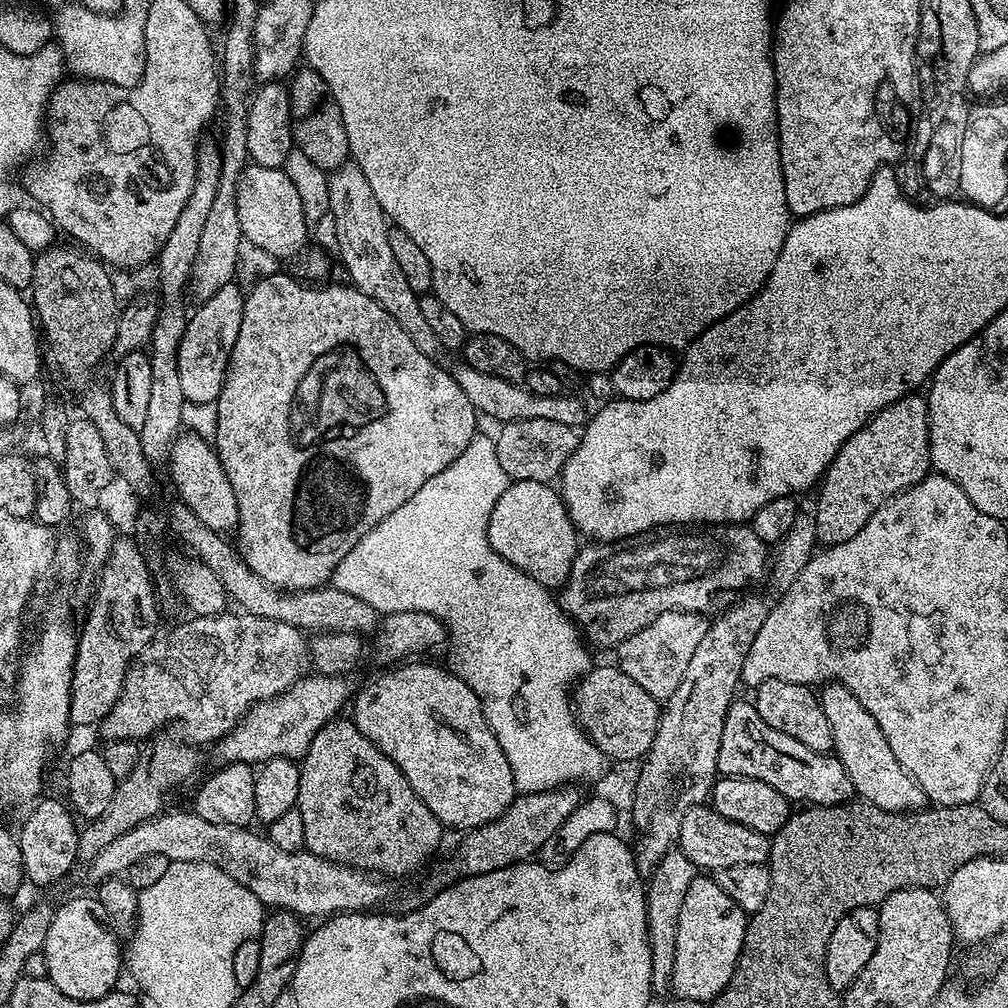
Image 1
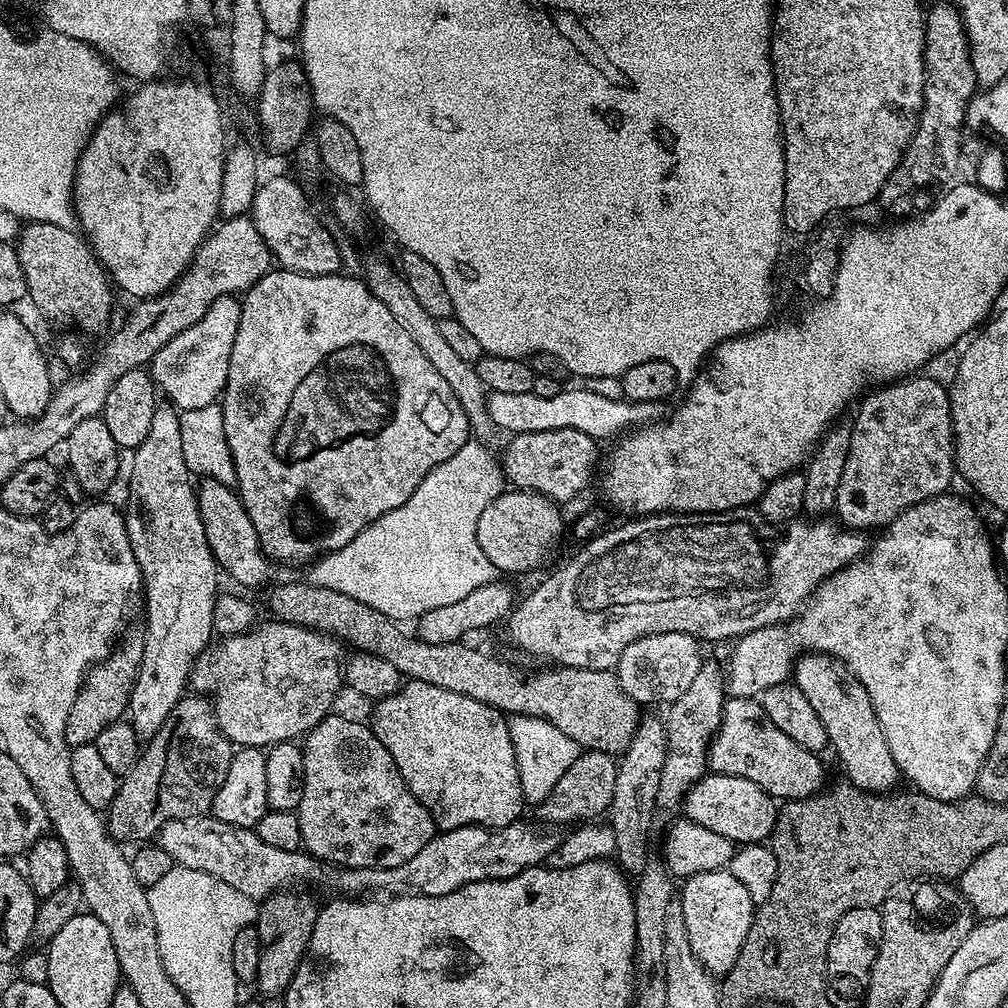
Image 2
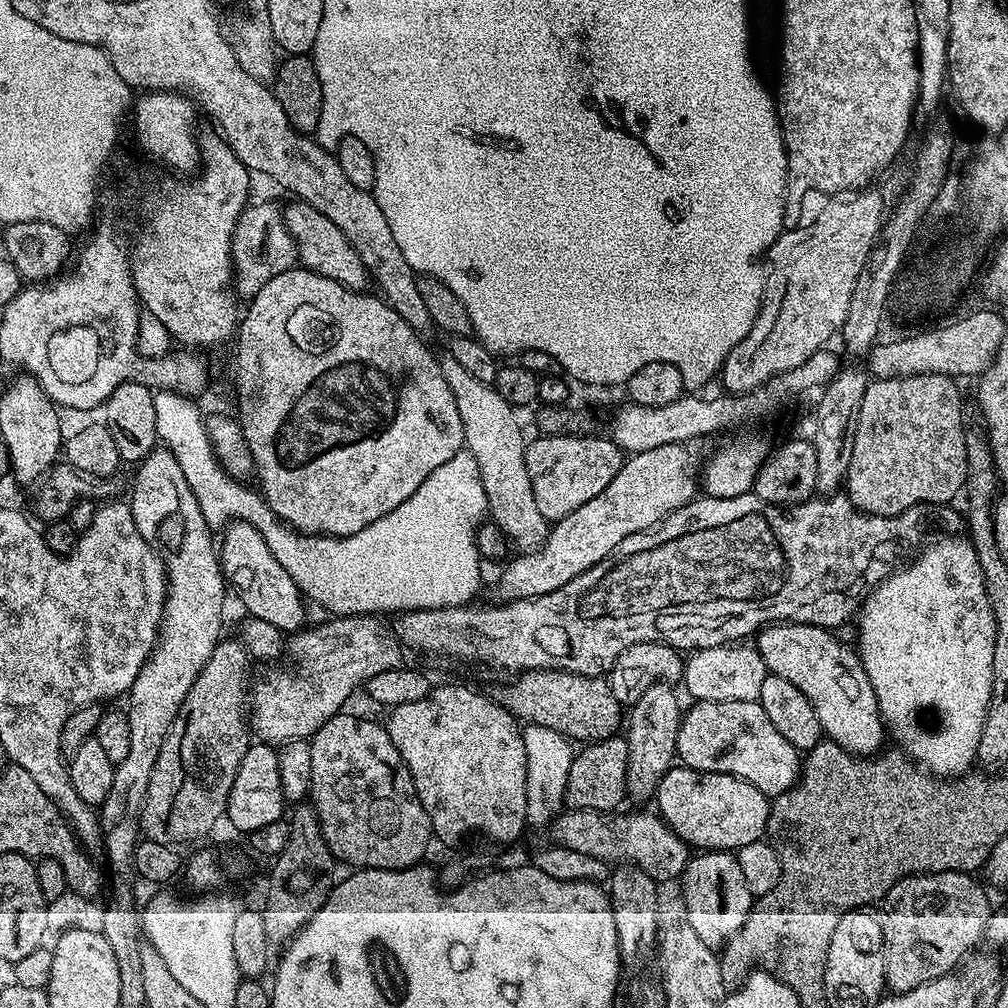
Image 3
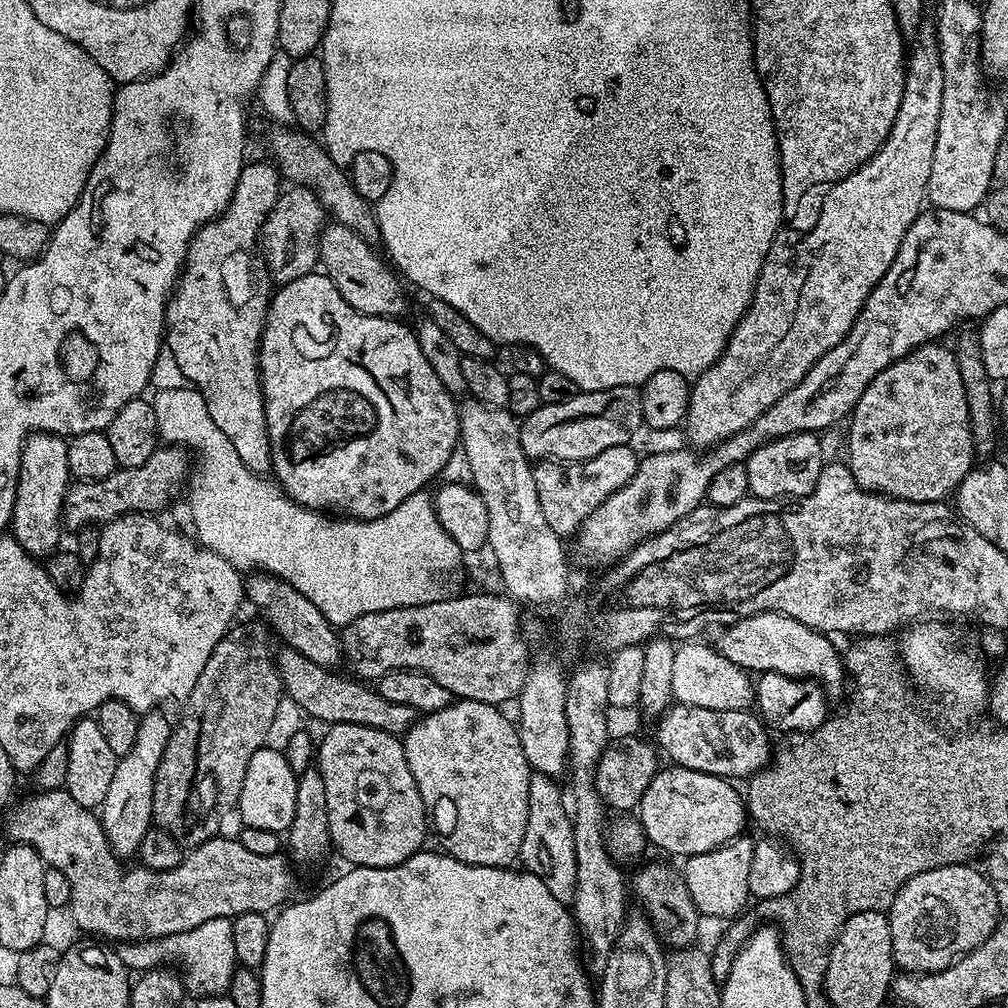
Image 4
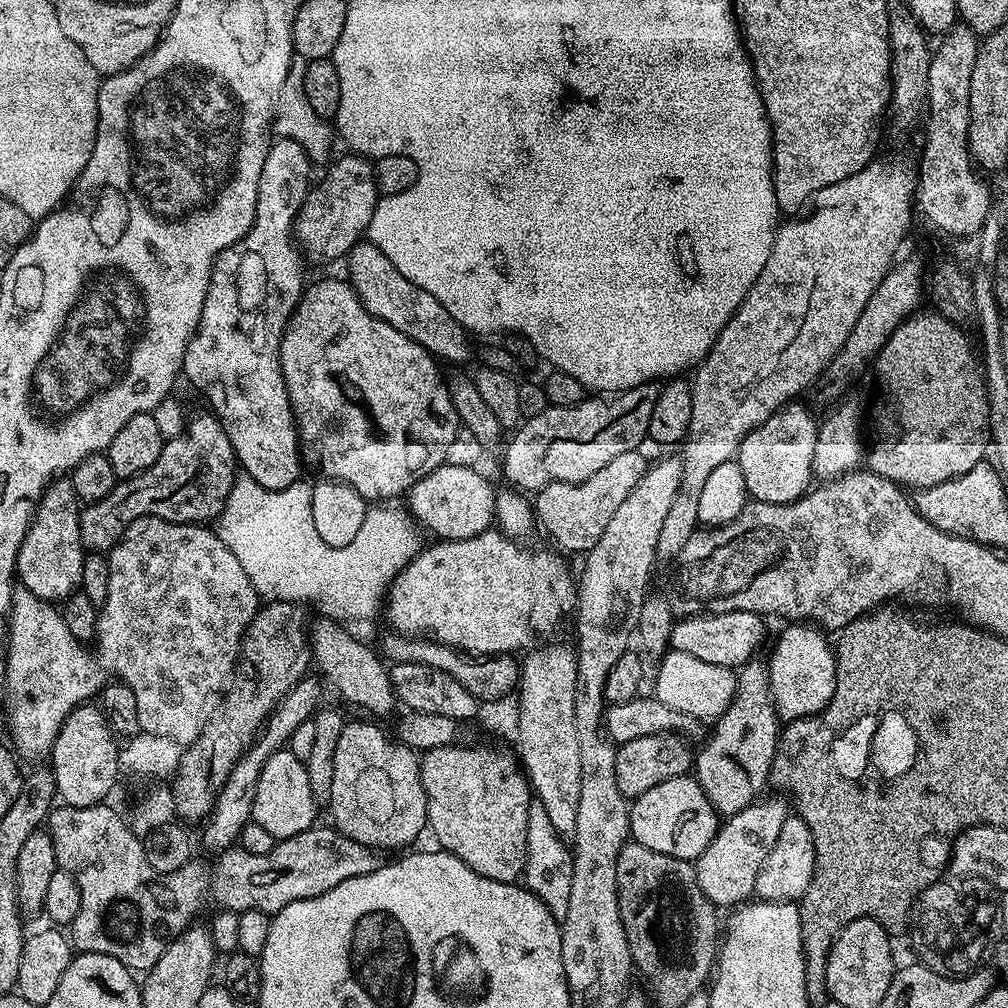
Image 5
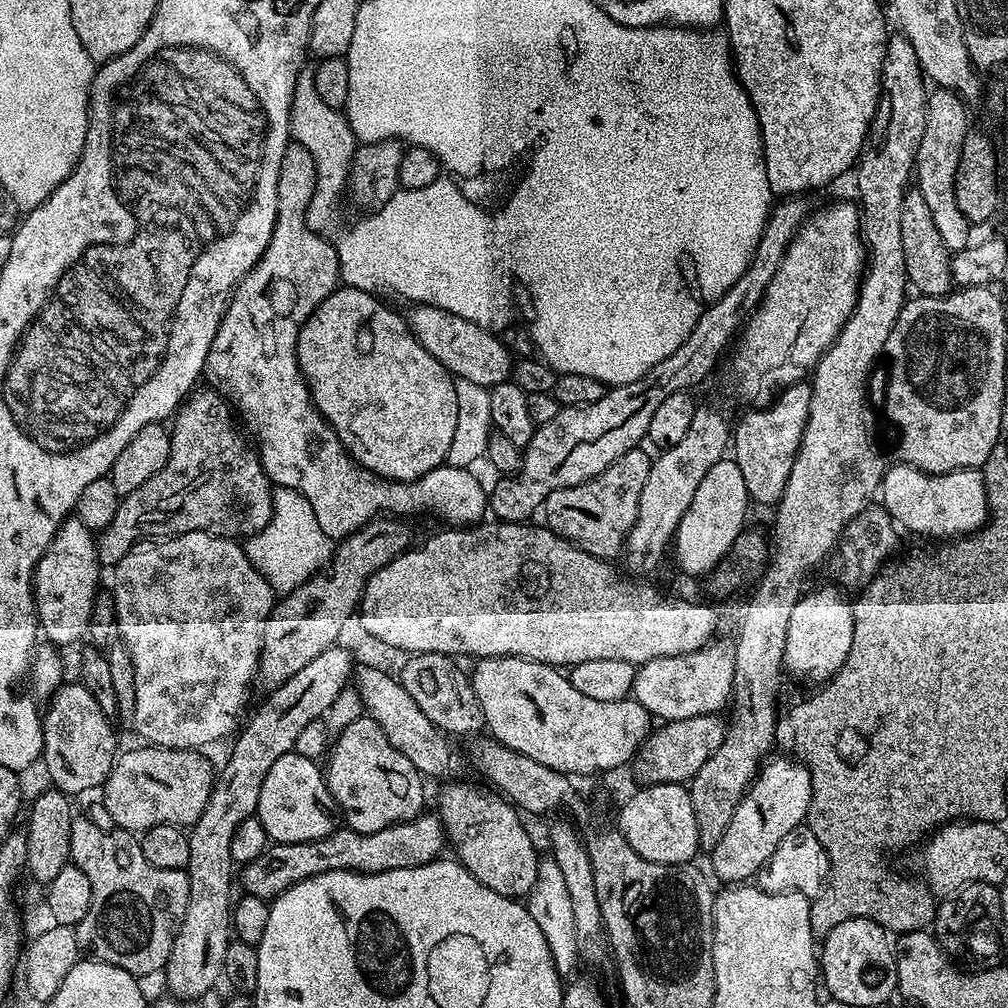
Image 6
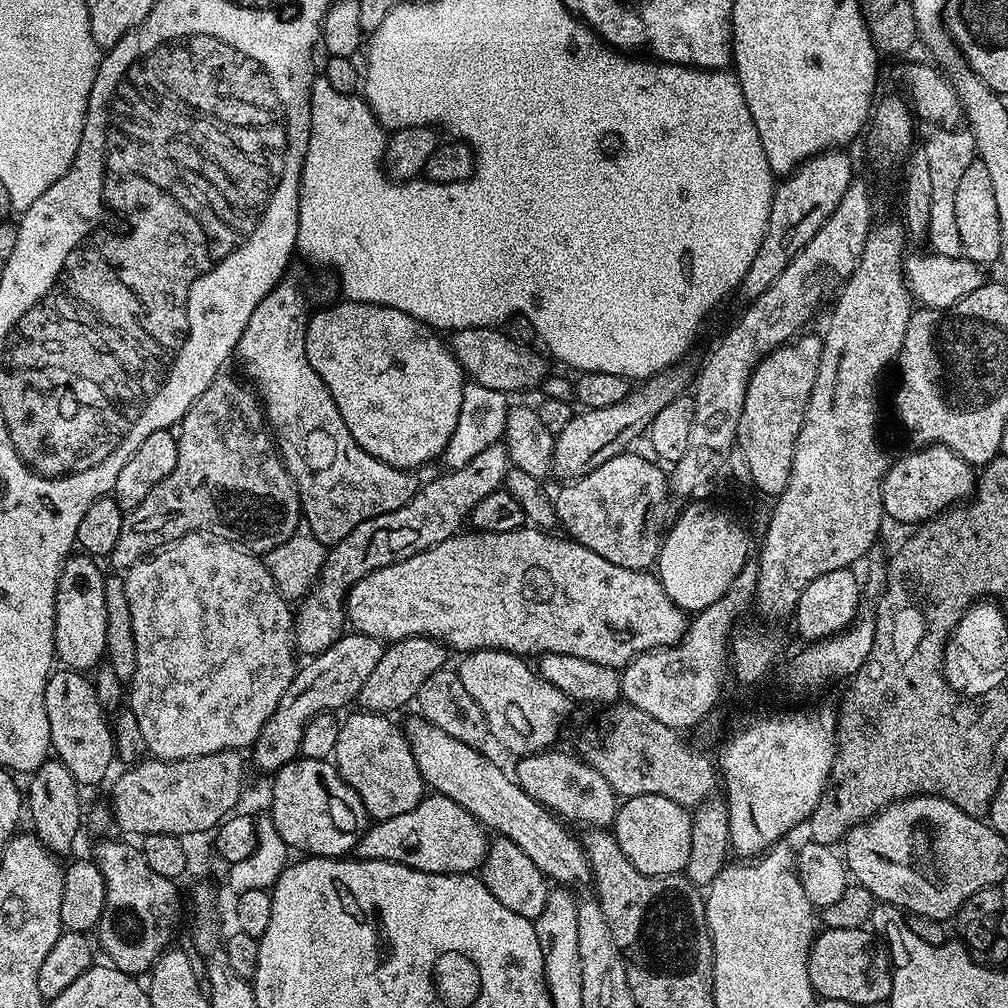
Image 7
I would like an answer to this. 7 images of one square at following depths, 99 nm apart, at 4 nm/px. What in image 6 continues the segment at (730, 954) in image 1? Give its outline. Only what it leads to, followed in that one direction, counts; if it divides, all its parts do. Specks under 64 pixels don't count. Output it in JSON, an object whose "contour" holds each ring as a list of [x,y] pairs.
{"contour":[[[769,759],[756,773],[756,778],[752,782],[751,788],[744,793],[734,810],[734,818],[730,818],[730,826],[726,826],[726,834],[722,834],[722,842],[711,849],[712,868],[716,871],[716,876],[728,886],[740,886],[751,881],[760,867],[774,854],[778,842],[782,842],[782,834],[790,834],[794,826],[805,823],[808,818],[808,807],[812,797],[812,783],[810,774],[803,764],[792,760]]]}

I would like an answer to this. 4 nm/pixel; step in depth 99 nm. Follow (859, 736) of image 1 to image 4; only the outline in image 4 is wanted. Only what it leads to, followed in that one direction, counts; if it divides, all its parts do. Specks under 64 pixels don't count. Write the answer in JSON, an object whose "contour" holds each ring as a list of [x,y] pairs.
{"contour":[[[759,612],[753,616],[741,616],[735,622],[721,627],[714,641],[717,652],[730,662],[747,670],[752,674],[777,672],[783,676],[793,676],[795,680],[814,680],[829,697],[835,698],[840,691],[846,688],[846,673],[844,671],[844,657],[841,649],[831,644],[829,637],[822,632],[815,632],[810,626],[798,622],[781,612]]]}

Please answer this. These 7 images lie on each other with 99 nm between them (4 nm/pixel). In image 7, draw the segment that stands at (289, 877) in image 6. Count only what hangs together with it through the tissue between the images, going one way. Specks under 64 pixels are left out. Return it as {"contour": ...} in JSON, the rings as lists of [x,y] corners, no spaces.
{"contour":[[[428,794],[418,806],[414,806],[414,810],[377,820],[363,829],[354,852],[361,860],[385,860],[430,874],[462,876],[475,873],[483,865],[489,843],[490,836],[484,825],[458,806],[458,802],[439,794]]]}

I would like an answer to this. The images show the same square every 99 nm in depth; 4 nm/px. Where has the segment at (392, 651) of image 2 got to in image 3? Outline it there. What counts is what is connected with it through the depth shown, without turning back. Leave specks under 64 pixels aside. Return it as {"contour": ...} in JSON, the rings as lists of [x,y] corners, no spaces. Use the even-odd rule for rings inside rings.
{"contour":[[[539,668],[519,673],[509,684],[494,693],[497,704],[525,725],[548,727],[573,741],[591,742],[617,735],[622,724],[622,706],[614,698],[607,679],[558,672],[555,668]],[[621,712],[621,716],[620,716]],[[525,720],[525,721],[524,721]],[[573,736],[573,737],[572,737]]]}

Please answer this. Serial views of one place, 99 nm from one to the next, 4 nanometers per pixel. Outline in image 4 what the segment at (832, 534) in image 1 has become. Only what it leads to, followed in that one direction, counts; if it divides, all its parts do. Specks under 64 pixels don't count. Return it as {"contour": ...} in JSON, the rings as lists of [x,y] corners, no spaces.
{"contour":[[[940,342],[924,344],[879,372],[866,386],[862,398],[858,398],[852,407],[852,415],[846,427],[846,463],[854,474],[854,482],[858,482],[858,486],[866,492],[878,492],[893,500],[939,504],[955,493],[957,486],[974,467],[974,449],[966,410],[966,390],[962,390],[962,374],[958,374],[955,351],[951,347],[943,348]]]}

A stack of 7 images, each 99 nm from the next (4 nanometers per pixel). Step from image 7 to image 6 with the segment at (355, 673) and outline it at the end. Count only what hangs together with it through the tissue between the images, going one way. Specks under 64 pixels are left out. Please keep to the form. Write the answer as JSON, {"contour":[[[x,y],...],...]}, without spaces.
{"contour":[[[333,646],[322,650],[322,654],[318,654],[314,662],[302,666],[302,670],[294,674],[294,678],[282,682],[282,686],[271,689],[265,695],[268,697],[257,706],[252,717],[247,717],[246,723],[231,741],[232,753],[229,754],[224,769],[221,772],[219,769],[215,777],[210,802],[206,804],[206,810],[202,812],[198,822],[191,825],[188,832],[190,862],[186,869],[190,882],[190,898],[186,902],[184,921],[176,932],[168,964],[162,973],[162,979],[168,983],[168,988],[172,991],[169,993],[177,1000],[199,1001],[200,996],[206,995],[216,983],[221,983],[226,962],[226,946],[230,943],[230,917],[234,903],[234,895],[232,896],[231,892],[234,865],[230,858],[230,841],[234,838],[234,830],[238,830],[238,826],[246,822],[246,818],[256,815],[258,794],[262,794],[262,781],[266,778],[270,766],[274,766],[274,762],[278,762],[282,754],[293,751],[302,729],[310,726],[310,722],[321,719],[324,712],[330,710],[334,698],[338,698],[338,694],[342,694],[342,690],[349,687],[354,676],[354,663],[352,664],[351,654],[340,647]]]}

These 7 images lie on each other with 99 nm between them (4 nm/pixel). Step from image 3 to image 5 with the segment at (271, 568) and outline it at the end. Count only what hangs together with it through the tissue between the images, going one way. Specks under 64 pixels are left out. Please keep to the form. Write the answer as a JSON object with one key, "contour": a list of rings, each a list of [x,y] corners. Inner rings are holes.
{"contour":[[[320,618],[310,628],[310,647],[315,667],[320,667],[319,675],[325,681],[329,680],[340,691],[344,700],[373,712],[376,716],[388,716],[395,708],[398,701],[392,691],[392,677],[385,661],[372,648],[367,648],[356,636],[347,632],[343,623],[331,618]],[[380,660],[381,661],[380,661]],[[384,664],[385,668],[384,668]],[[324,676],[325,677],[324,677]]]}

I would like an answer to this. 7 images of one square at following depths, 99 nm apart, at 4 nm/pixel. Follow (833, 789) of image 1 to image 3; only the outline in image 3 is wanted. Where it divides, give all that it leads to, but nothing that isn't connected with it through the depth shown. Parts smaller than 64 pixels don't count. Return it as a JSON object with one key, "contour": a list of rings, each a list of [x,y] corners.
{"contour":[[[698,700],[691,706],[689,712],[687,709],[683,713],[676,743],[676,754],[683,767],[736,776],[769,798],[780,796],[796,785],[802,767],[801,753],[778,734],[759,700]]]}

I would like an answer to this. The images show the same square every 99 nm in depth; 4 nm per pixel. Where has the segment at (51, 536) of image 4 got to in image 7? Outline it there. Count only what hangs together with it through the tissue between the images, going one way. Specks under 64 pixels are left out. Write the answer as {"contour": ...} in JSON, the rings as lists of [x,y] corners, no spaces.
{"contour":[[[73,554],[64,561],[54,610],[55,659],[65,669],[87,673],[96,663],[105,659],[106,650],[106,590],[104,589],[105,569],[99,568],[91,556]]]}

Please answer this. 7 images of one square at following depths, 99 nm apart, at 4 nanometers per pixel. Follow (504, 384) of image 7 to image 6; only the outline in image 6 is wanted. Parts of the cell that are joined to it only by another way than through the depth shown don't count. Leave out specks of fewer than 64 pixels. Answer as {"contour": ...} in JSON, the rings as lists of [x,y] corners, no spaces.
{"contour":[[[413,304],[407,309],[408,329],[414,338],[455,378],[466,378],[466,382],[478,382],[478,386],[491,388],[509,379],[512,374],[514,357],[495,331],[466,322],[458,314],[438,310],[436,306]]]}

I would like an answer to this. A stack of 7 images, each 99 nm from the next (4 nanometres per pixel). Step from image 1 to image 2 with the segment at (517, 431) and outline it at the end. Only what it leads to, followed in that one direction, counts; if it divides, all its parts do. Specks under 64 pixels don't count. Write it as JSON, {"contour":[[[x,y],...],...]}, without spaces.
{"contour":[[[574,429],[541,430],[537,433],[518,433],[508,441],[504,460],[502,456],[502,472],[513,489],[537,492],[553,502],[561,502],[574,499],[579,492],[587,490],[591,480],[593,483],[598,468],[598,440],[589,434]]]}

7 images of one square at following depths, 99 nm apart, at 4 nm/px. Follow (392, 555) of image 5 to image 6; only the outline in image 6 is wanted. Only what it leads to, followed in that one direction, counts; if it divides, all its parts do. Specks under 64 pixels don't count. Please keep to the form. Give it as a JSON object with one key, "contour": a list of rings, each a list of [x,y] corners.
{"contour":[[[282,487],[273,491],[270,522],[261,532],[247,537],[246,551],[252,565],[260,569],[276,594],[287,594],[302,586],[302,582],[320,571],[334,555],[330,537],[324,533],[322,526],[318,526],[318,518],[314,518],[310,502],[306,502],[301,492]]]}

